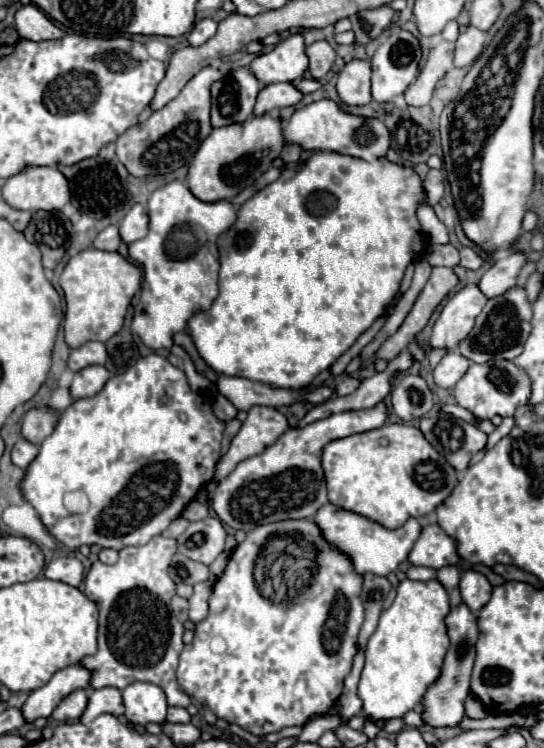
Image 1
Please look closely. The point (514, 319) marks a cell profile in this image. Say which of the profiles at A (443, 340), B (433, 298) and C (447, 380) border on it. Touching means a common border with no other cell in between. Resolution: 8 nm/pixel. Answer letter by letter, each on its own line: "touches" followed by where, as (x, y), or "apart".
A: touches (473, 326)
B: apart
C: touches (463, 356)

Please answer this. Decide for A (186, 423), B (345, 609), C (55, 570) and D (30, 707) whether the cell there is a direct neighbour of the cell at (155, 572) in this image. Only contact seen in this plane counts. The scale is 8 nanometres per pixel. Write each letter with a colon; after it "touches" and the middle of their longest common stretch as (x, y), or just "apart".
A: touches (139, 544)
B: touches (176, 677)
C: touches (83, 576)
D: touches (91, 673)

